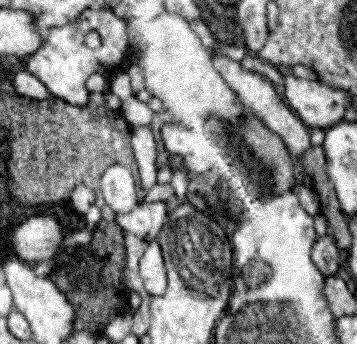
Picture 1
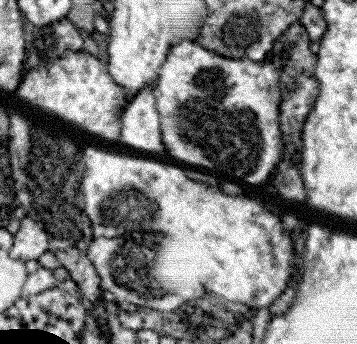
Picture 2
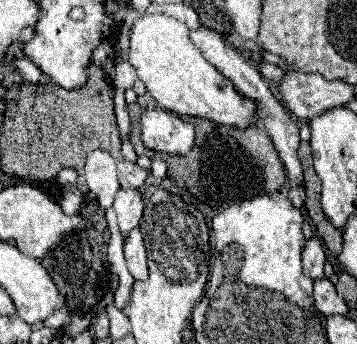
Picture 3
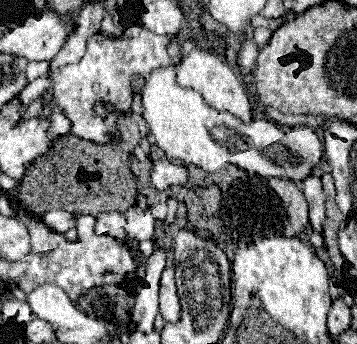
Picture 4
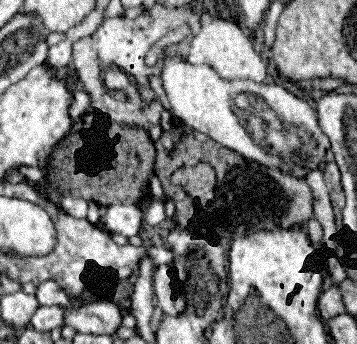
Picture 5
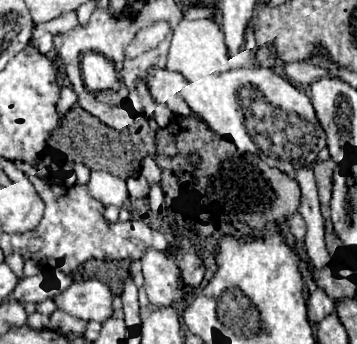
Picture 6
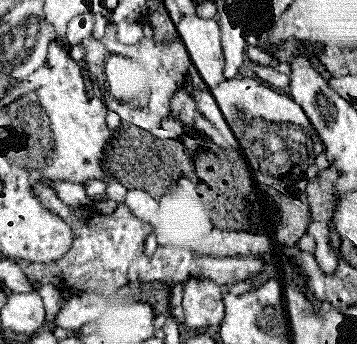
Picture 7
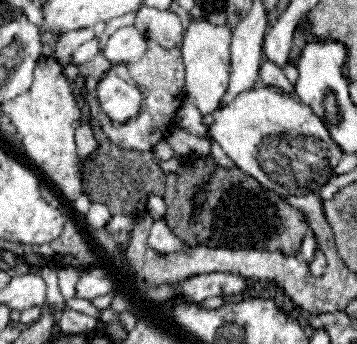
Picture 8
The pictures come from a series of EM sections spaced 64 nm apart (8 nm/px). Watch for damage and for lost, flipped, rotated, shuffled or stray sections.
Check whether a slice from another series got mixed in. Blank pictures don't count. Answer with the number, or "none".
2

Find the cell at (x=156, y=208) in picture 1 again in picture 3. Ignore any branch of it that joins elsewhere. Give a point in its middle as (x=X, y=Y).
(x=128, y=203)

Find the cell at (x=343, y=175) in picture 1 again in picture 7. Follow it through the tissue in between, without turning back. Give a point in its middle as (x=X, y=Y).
(x=342, y=132)

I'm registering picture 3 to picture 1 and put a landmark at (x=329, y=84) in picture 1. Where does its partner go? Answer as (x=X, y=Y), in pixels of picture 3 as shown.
(x=317, y=77)

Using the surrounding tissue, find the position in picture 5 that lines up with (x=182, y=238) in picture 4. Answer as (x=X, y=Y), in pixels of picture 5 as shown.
(x=173, y=231)

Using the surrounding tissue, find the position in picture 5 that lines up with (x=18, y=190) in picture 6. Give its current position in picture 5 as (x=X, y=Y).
(x=29, y=220)

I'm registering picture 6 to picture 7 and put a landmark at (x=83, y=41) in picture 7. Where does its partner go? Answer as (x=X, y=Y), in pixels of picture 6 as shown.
(x=64, y=36)

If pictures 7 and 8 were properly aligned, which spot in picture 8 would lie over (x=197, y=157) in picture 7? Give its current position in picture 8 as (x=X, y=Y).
(x=167, y=168)

